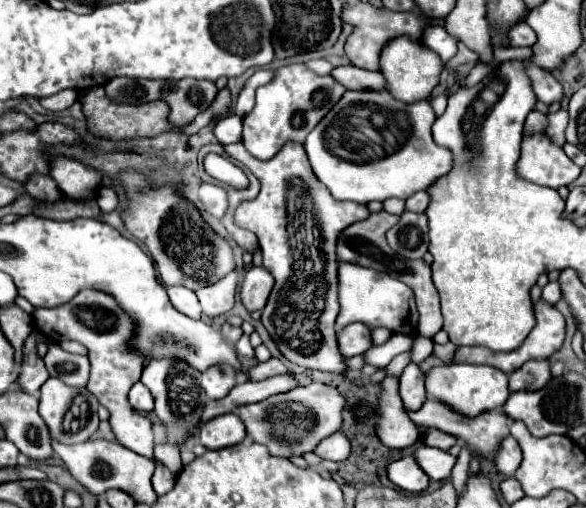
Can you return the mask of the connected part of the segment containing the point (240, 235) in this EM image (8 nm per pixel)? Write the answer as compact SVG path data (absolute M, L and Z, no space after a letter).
M229 195L229 209L227 209L227 215L223 217L223 223L225 227L229 229L229 233L233 235L233 239L237 241L237 245L241 245L245 251L255 251L257 249L257 237L249 231L249 229L241 229L235 225L233 221L233 215L235 215L235 203L231 201L231 195Z

